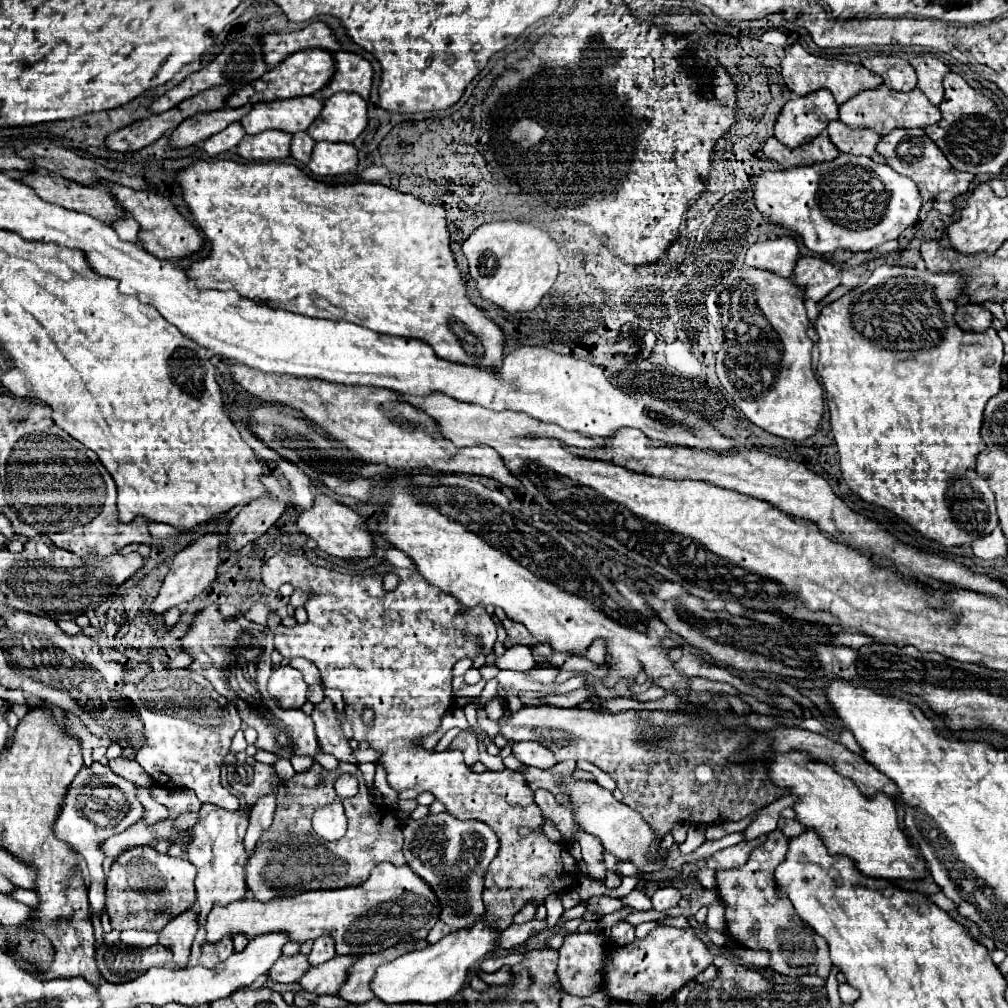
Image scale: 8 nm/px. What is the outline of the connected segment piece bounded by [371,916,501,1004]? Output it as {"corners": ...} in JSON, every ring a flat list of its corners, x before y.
{"corners":[[481,916,473,928,463,928,463,932,451,932,441,938,437,944,431,944,423,950,407,952,395,958,389,964,377,968,371,990,375,996,387,1004,393,1002,423,1002,423,1004,443,1004,451,1000,457,992,463,990,469,970,475,962,483,960,485,954,497,950,501,938,501,930,495,928,495,920,487,920]]}

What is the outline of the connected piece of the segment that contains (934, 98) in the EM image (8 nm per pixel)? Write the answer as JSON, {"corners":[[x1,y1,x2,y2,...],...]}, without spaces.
{"corners":[[917,56,909,62,917,72,917,88,923,90,931,104,939,106,943,100,943,76,949,72,947,64,935,56]]}

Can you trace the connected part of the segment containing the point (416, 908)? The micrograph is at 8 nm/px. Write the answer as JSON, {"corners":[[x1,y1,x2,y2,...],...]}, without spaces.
{"corners":[[381,862,359,886,309,890,291,898,275,898,267,904,245,898,229,906,215,906,207,918,207,940,217,942,225,934,237,932,249,938,265,932,289,932,291,940,307,942,331,934,337,954,369,954,405,940,427,938,429,930,439,922,439,914,441,904,437,904,437,894,425,880,417,878,407,864,397,868,395,864]]}

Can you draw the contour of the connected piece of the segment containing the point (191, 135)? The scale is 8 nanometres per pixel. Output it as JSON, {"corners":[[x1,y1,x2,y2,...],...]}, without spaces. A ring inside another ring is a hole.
{"corners":[[245,104,241,108,221,108,221,110,213,110,213,112,197,112,197,116,183,120,179,124,179,128,173,130,171,142,177,148,197,144,199,140,205,140,205,138,221,132,229,124,239,122,249,110,251,110,251,104]]}

